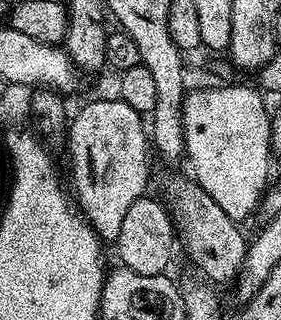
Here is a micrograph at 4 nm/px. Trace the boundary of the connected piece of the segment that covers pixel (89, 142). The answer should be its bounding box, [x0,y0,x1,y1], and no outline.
[65,97,152,240]

